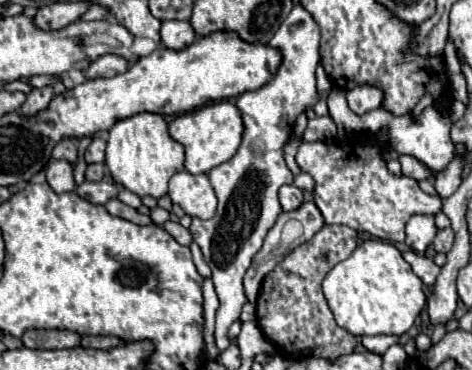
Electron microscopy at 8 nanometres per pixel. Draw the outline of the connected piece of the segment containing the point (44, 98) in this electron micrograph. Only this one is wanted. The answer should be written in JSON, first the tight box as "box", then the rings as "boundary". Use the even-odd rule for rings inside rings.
{"box":[21,85,53,115],"boundary":[[[45,85],[41,89],[31,89],[31,93],[27,95],[25,105],[21,107],[23,109],[21,113],[23,115],[35,115],[37,111],[41,111],[41,109],[45,109],[49,105],[51,97],[53,97],[53,87],[51,85]]]}

